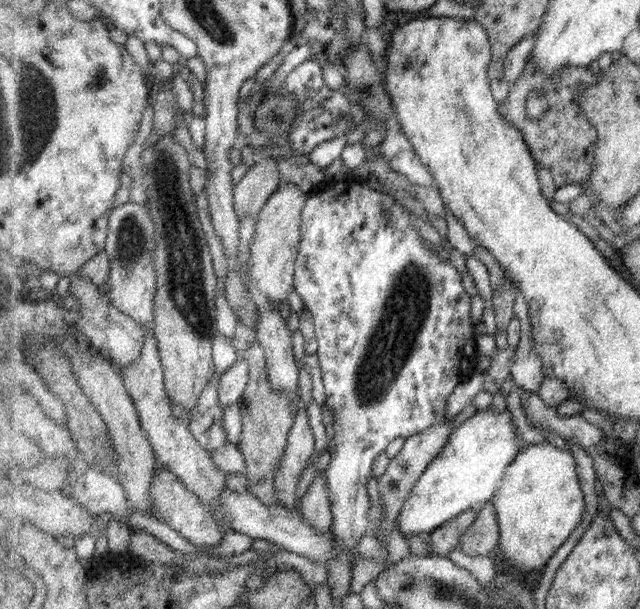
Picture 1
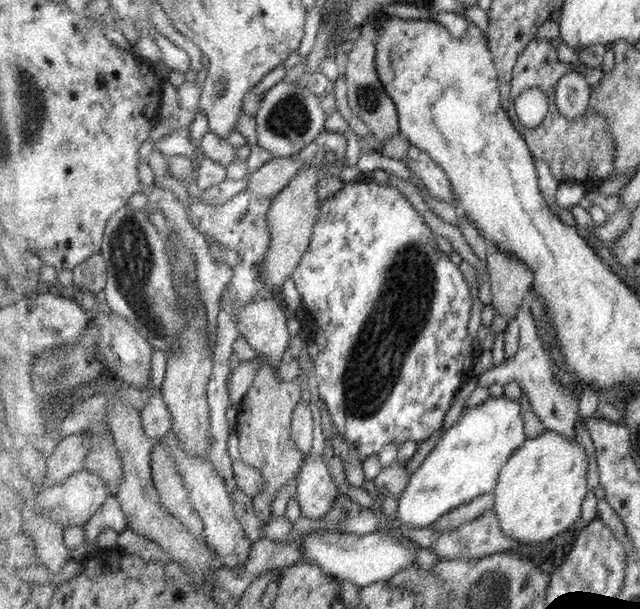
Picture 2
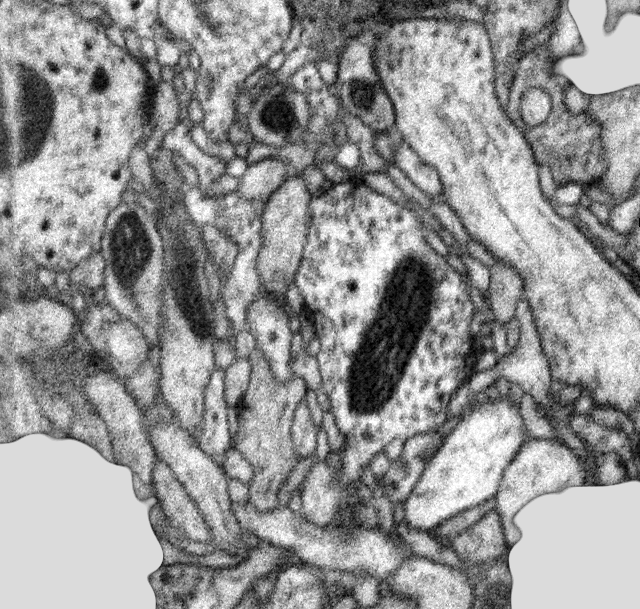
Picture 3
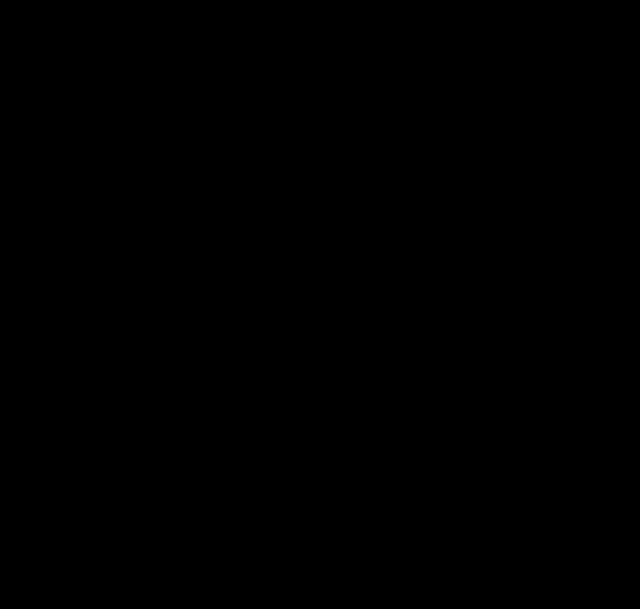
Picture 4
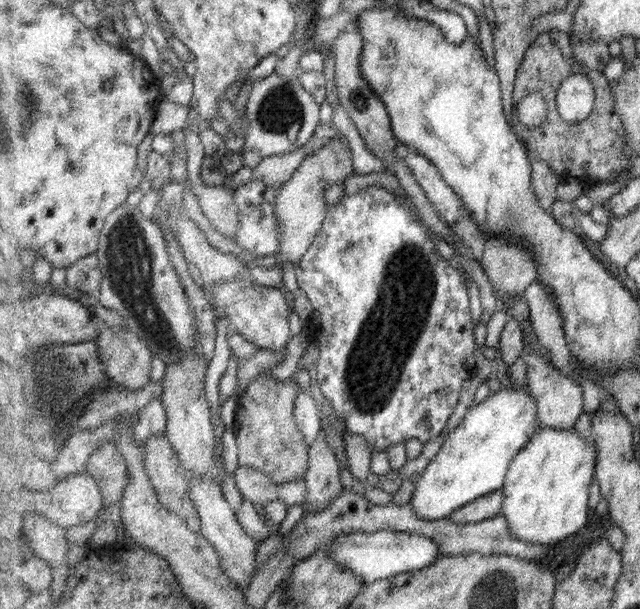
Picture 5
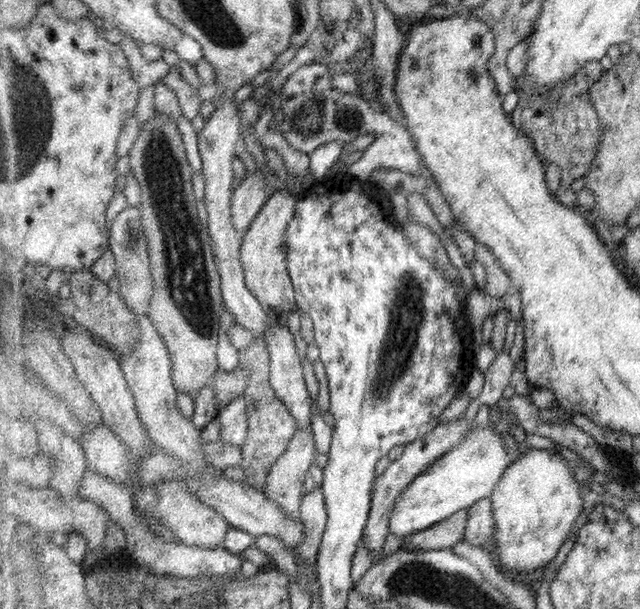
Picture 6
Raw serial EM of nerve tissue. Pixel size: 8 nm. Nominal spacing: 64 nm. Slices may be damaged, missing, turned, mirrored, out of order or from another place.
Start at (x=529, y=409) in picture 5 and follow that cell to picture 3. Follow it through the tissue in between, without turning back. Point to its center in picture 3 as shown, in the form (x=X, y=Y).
(x=468, y=471)

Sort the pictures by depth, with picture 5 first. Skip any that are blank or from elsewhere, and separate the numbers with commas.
5, 2, 3, 1, 6

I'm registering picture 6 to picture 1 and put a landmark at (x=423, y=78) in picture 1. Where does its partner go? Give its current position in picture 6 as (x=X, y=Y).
(x=430, y=78)

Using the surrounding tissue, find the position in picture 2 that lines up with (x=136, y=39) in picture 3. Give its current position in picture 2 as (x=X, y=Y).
(x=140, y=39)

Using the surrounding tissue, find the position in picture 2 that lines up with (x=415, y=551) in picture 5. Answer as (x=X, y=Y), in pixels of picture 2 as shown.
(x=404, y=554)

